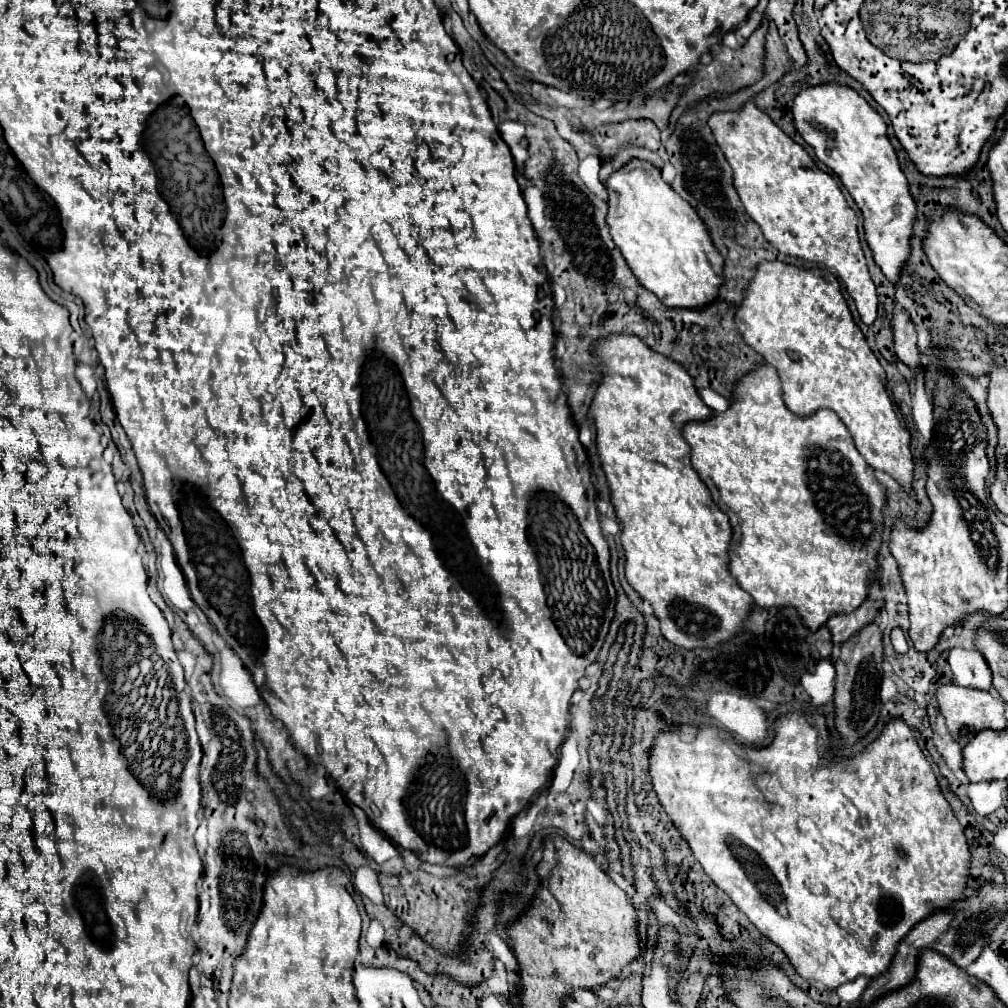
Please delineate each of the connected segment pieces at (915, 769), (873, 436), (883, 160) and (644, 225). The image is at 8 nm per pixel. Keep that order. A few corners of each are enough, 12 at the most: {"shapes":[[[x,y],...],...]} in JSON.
{"shapes":[[[912,729],[650,749],[704,873],[838,989],[964,897]],[[762,261],[736,309],[792,413],[912,487],[910,431],[830,271]],[[848,85],[792,103],[896,281],[916,215],[886,123]],[[642,159],[604,183],[630,271],[666,307],[702,307],[724,259]]]}

